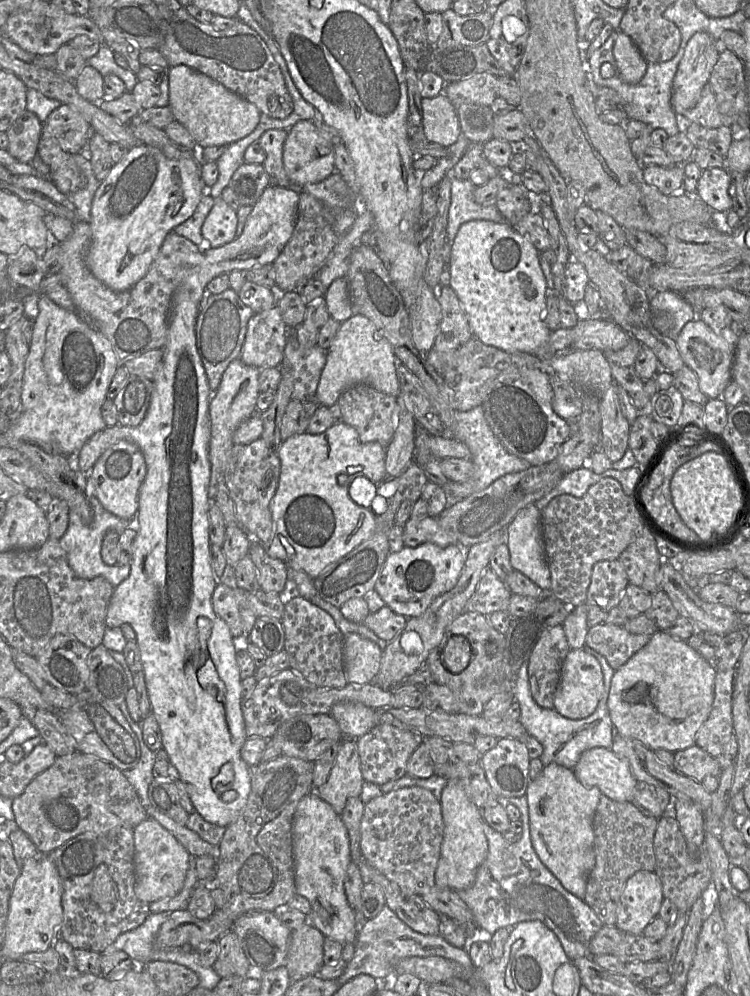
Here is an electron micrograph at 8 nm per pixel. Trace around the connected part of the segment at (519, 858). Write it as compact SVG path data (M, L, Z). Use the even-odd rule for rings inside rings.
M513 797L503 802L514 804L521 813L520 839L510 844L502 833L492 829L484 821L488 854L477 870L474 884L457 891L459 897L472 911L475 923L484 935L493 935L500 928L514 927L520 922L539 920L555 933L571 961L592 957L590 941L604 924L591 907L567 891L539 859L531 842L527 797Z

